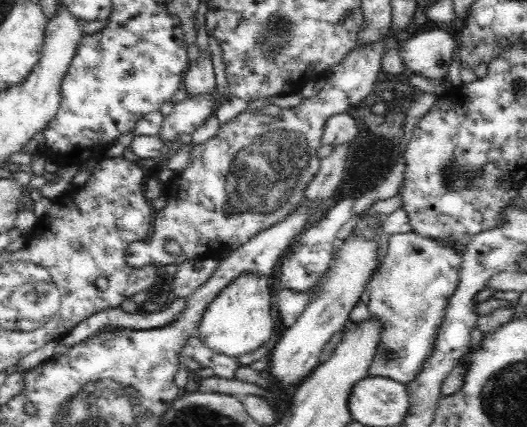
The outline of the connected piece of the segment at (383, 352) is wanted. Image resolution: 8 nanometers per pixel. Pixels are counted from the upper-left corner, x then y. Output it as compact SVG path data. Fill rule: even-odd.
M413 231L402 235L391 235L388 242L387 255L382 260L379 269L372 274L368 284L369 301L367 304L370 316L380 318L385 327L368 376L383 376L406 384L419 375L423 364L431 357L435 336L443 323L448 300L458 287L458 272L463 250L456 248L450 240L449 242L433 240Z

